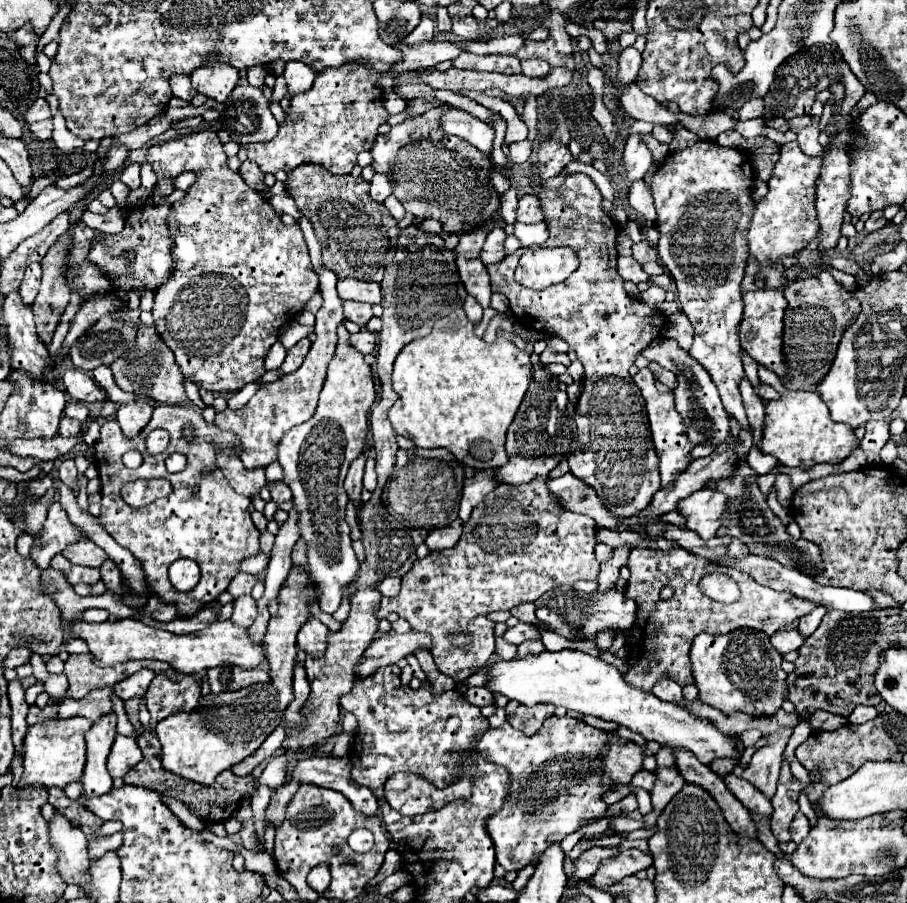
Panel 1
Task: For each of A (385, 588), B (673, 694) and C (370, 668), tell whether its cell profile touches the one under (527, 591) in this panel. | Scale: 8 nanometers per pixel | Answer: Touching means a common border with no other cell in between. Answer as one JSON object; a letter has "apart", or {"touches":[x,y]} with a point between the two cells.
{"A":{"touches":[398,591]},"B":"apart","C":{"touches":[427,635]}}

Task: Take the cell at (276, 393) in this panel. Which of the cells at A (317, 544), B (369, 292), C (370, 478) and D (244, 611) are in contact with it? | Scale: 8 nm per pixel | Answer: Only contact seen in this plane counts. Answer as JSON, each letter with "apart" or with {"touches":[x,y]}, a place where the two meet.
{"A":{"touches":[318,395]},"B":{"touches":[337,290]},"C":"apart","D":"apart"}

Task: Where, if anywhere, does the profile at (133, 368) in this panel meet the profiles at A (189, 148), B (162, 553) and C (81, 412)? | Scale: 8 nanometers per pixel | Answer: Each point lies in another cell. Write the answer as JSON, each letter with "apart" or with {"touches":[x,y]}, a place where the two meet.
{"A":{"touches":[170,350]},"B":{"touches":[174,405]},"C":"apart"}

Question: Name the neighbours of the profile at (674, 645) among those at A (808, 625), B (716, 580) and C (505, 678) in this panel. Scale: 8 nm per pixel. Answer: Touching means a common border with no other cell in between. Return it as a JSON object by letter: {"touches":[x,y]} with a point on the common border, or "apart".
{"A":{"touches":[810,613]},"B":{"touches":[713,598]},"C":{"touches":[634,687]}}

